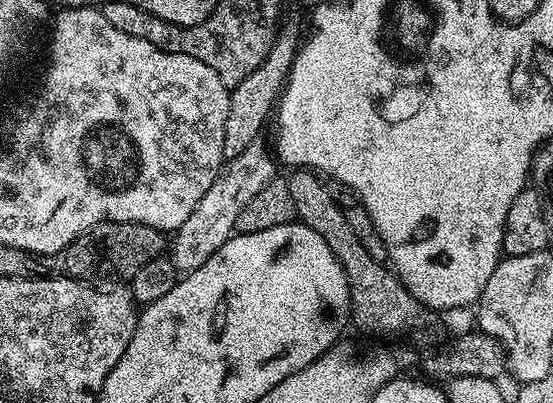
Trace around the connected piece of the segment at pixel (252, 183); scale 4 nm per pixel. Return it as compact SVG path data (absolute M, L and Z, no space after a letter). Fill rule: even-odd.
M252 146L244 150L244 154L233 157L218 173L216 182L208 186L208 194L200 198L200 206L188 214L184 226L180 226L172 236L172 247L168 252L168 259L174 265L175 273L185 274L192 270L200 270L224 242L228 242L236 232L236 218L240 218L240 210L264 190L276 178L274 164L276 160L259 146ZM174 248L174 249L173 249Z

